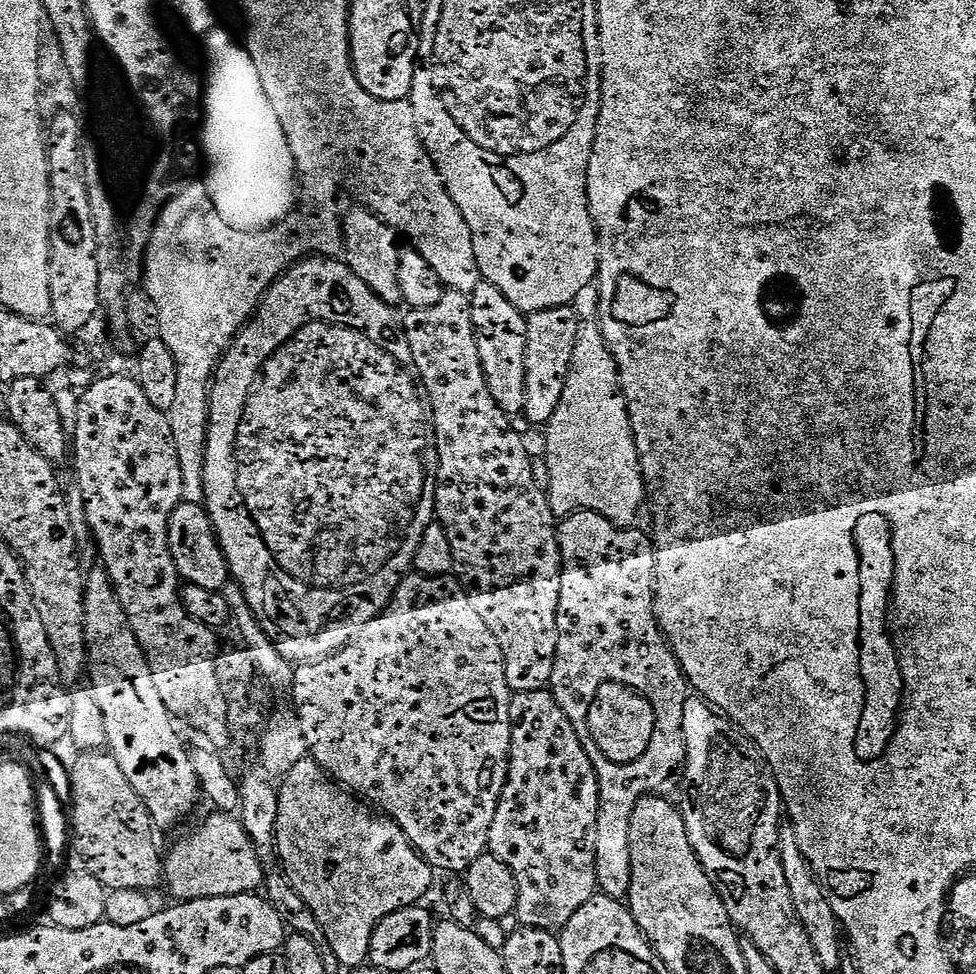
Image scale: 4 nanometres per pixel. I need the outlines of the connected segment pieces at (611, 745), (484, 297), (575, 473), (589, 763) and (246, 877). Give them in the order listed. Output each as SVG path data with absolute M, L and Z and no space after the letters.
M616 682L606 683L598 690L586 719L595 746L607 761L618 765L632 763L646 752L655 724L656 713L649 701L639 692Z
M481 282L470 294L473 326L476 328L478 354L497 404L509 414L524 410L524 359L528 349L528 321L498 290L498 286Z
M599 330L585 331L584 338L577 341L575 358L572 361L572 370L566 386L563 387L562 402L552 419L546 425L548 431L548 484L546 480L546 491L549 502L557 517L563 518L571 516L573 512L596 512L599 516L604 516L610 523L617 526L632 526L636 520L636 515L640 512L640 507L646 504L646 485L644 482L644 469L640 467L640 452L636 448L636 436L632 433L632 420L628 414L628 403L624 399L623 391L619 382L619 368L616 364L615 353L608 347L604 340L603 333Z
M543 690L539 692L517 692L512 697L513 713L519 714L515 721L512 734L512 754L510 757L510 767L508 778L504 781L504 792L500 795L498 810L494 814L494 822L490 826L488 835L488 852L498 857L509 870L516 875L516 911L515 919L520 919L519 923L525 928L537 928L543 932L555 933L563 930L568 925L570 918L590 902L590 898L597 895L596 885L596 845L597 845L597 824L599 822L599 781L597 780L597 765L594 760L588 757L588 752L584 749L584 744L580 741L580 736L576 733L577 725L569 720L566 714L560 709L551 691Z
M235 815L208 816L189 836L184 836L163 857L164 879L177 901L245 896L265 883L266 868L259 862L256 848Z

